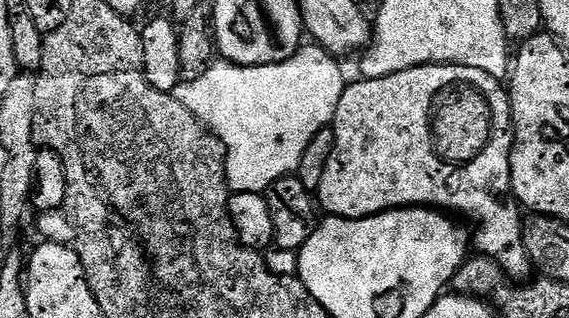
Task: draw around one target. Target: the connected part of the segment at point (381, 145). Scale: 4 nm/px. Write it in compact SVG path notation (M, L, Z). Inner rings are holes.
M429 63L428 65L420 65L412 69L404 69L400 73L392 73L388 77L380 77L379 79L363 79L359 78L358 83L351 82L344 94L340 97L340 105L334 114L334 148L332 149L332 157L328 157L328 166L324 168L324 178L320 181L316 192L317 202L326 210L327 216L339 215L342 219L363 219L369 215L378 215L382 211L397 211L400 207L429 207L437 209L443 213L455 213L459 211L462 215L471 215L474 223L478 226L478 235L476 231L476 247L481 254L487 259L496 261L496 265L500 265L502 272L506 274L506 278L511 281L526 281L531 278L532 264L528 253L524 249L524 233L522 225L524 222L524 211L517 199L514 198L510 190L510 154L514 148L514 133L510 121L510 96L507 88L504 86L503 80L492 77L488 73L484 73L484 69L472 69L468 65L456 65L455 63ZM444 85L460 85L460 103L462 97L464 101L474 101L474 103L466 103L466 109L500 109L502 111L502 127L496 129L492 145L494 149L488 149L484 153L484 159L480 159L476 165L468 167L462 173L444 173L442 165L440 165L440 157L438 153L430 147L428 143L428 105L432 95L436 93L436 89L442 89Z

